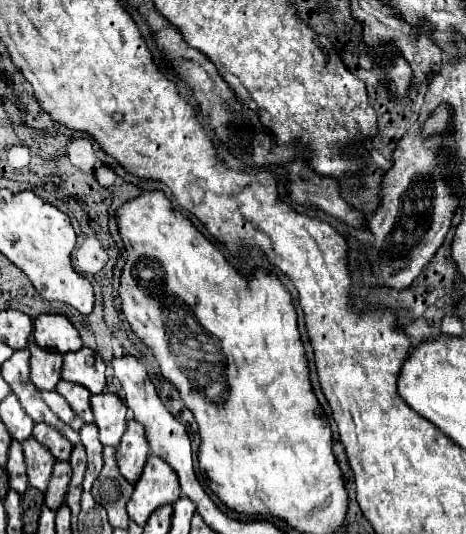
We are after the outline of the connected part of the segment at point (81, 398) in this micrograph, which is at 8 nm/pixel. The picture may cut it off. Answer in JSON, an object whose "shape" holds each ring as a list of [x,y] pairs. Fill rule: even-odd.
{"shape":[[[61,380],[57,384],[57,390],[65,396],[65,400],[75,410],[75,414],[79,414],[85,422],[93,422],[93,410],[91,410],[91,404],[89,404],[91,394],[89,394],[87,388],[73,384],[73,382],[67,382],[67,380]]]}

